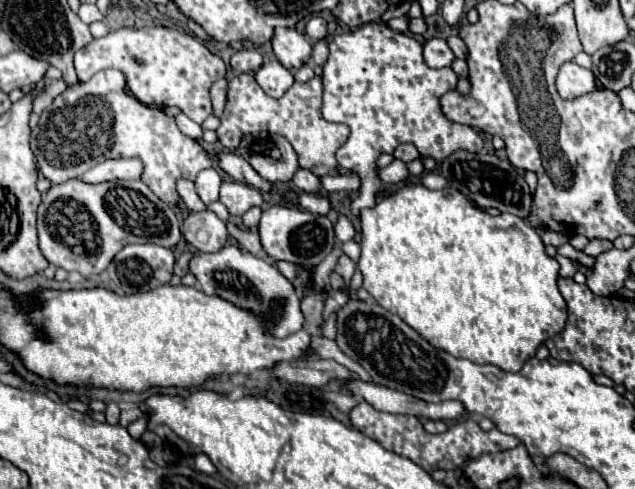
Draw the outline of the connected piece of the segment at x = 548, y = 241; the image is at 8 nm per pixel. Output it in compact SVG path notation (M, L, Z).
M549 230L544 231L541 234L541 238L545 245L552 245L556 248L569 241L569 238L564 234L561 234L560 232L551 232Z

